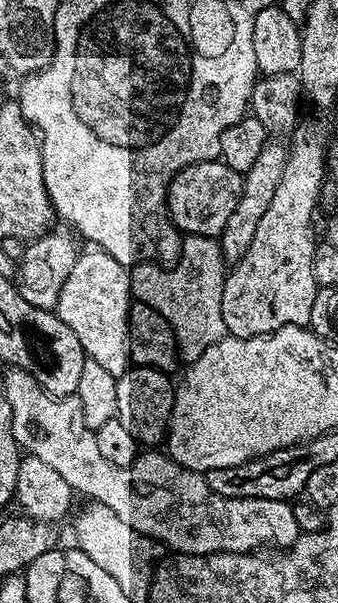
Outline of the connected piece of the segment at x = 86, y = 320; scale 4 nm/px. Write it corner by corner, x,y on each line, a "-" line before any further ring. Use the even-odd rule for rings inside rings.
99,247
91,251
93,253
81,252
74,267
70,267
54,312
74,335
78,335
78,343
82,343
87,360
98,363
98,367
110,371
110,375
120,377
133,368
128,346
128,313
134,304
132,275
129,266
118,263
114,255

